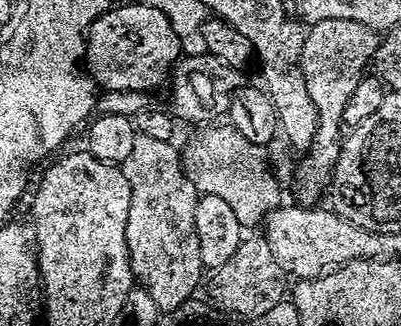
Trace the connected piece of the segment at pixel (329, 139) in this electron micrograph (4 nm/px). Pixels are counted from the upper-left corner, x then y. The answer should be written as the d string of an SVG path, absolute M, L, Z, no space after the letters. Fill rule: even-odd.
M325 19L310 25L304 35L300 64L309 98L318 110L319 126L297 170L295 194L300 207L316 207L322 192L324 195L330 183L336 160L340 156L345 108L364 77L363 68L372 63L379 41L380 37L374 29L345 19Z

